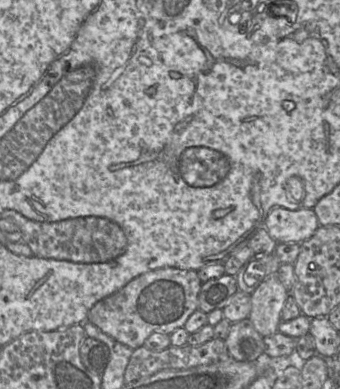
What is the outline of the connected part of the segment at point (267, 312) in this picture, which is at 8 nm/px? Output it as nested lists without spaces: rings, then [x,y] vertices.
[[[277,274],[267,277],[250,294],[251,311],[248,318],[263,338],[278,332],[281,312],[288,296],[289,292]]]

